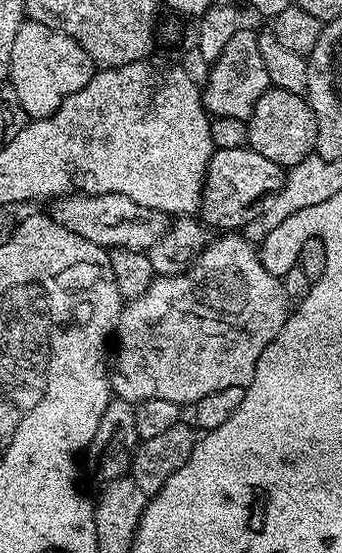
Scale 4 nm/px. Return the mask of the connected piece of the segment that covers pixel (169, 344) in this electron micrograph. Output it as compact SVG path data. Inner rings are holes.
M227 231L216 239L208 240L207 245L199 252L195 262L183 273L172 277L156 276L155 281L137 299L126 302L122 306L119 323L117 326L117 341L119 337L119 354L113 357L113 372L110 374L111 387L114 396L120 401L138 403L149 399L169 399L169 403L177 403L181 407L194 406L195 402L205 399L205 395L213 395L213 391L221 391L224 387L245 387L253 379L257 359L261 359L261 351L273 343L273 339L281 331L281 327L287 321L289 302L285 295L285 287L282 280L273 276L265 267L261 267L259 250L246 236L235 231Z

